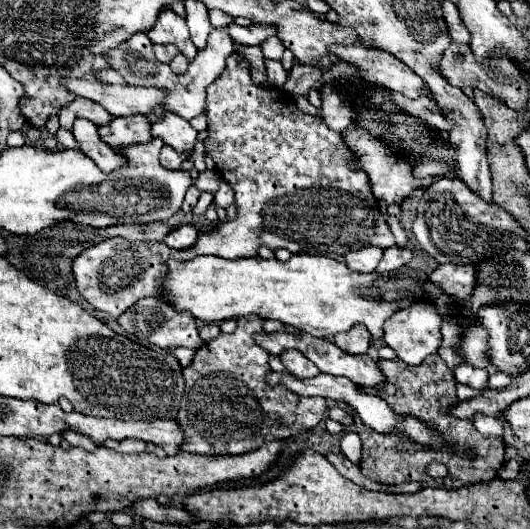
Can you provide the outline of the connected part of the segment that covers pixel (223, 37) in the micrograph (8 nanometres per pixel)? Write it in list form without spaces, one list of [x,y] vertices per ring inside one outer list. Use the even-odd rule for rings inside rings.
[[[226,27],[212,29],[212,33],[208,37],[208,47],[198,51],[196,59],[190,63],[190,67],[188,67],[188,71],[184,75],[176,75],[176,73],[172,73],[172,69],[168,65],[156,61],[154,51],[152,51],[152,41],[144,33],[136,33],[128,41],[124,41],[120,47],[116,47],[116,49],[112,49],[108,53],[108,65],[116,73],[122,75],[126,85],[132,85],[132,87],[156,87],[156,89],[164,91],[166,97],[162,101],[162,107],[166,111],[178,113],[180,117],[190,121],[192,117],[196,117],[196,115],[206,111],[206,87],[220,77],[220,73],[224,71],[226,59],[232,53],[234,53],[234,45],[232,45],[232,37],[228,35],[228,29]]]

